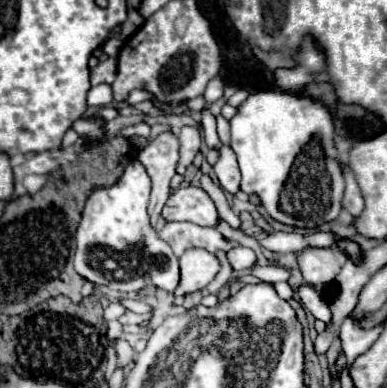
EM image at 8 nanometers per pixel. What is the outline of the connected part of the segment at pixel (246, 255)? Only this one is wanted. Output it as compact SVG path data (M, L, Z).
M233 247L229 253L227 253L227 259L231 263L231 267L235 271L243 271L243 269L251 269L257 261L255 253L247 247Z

